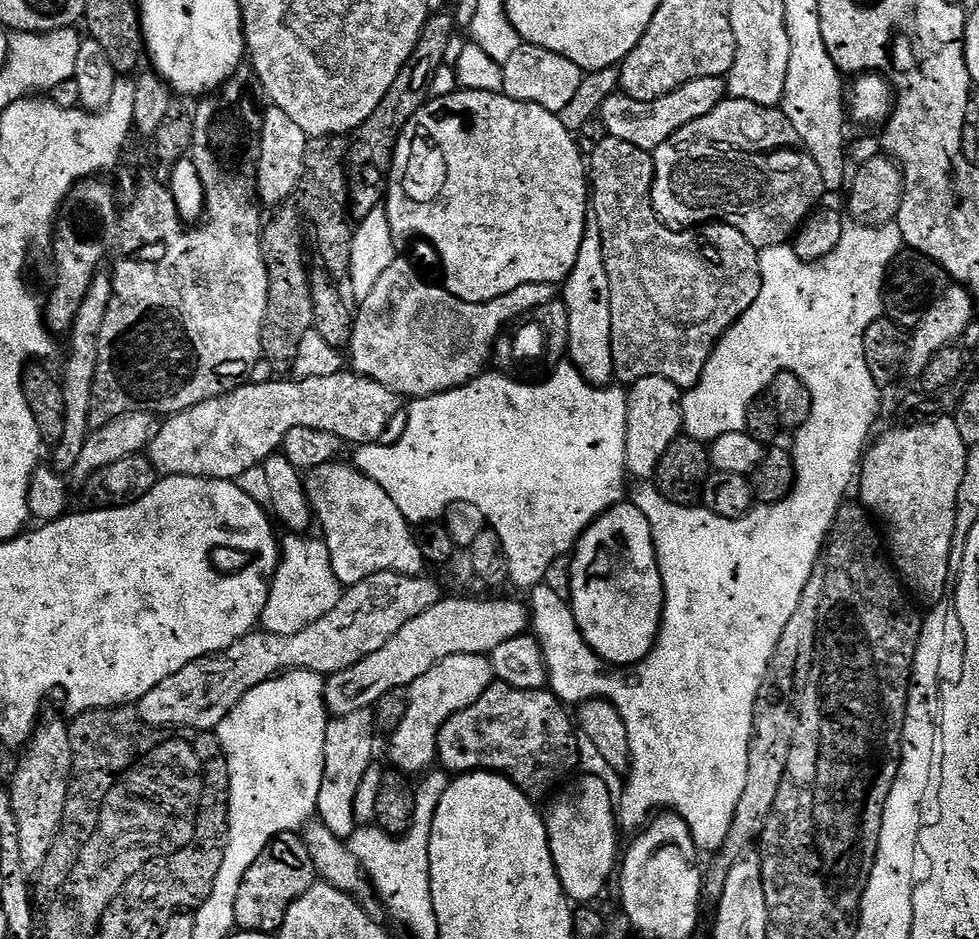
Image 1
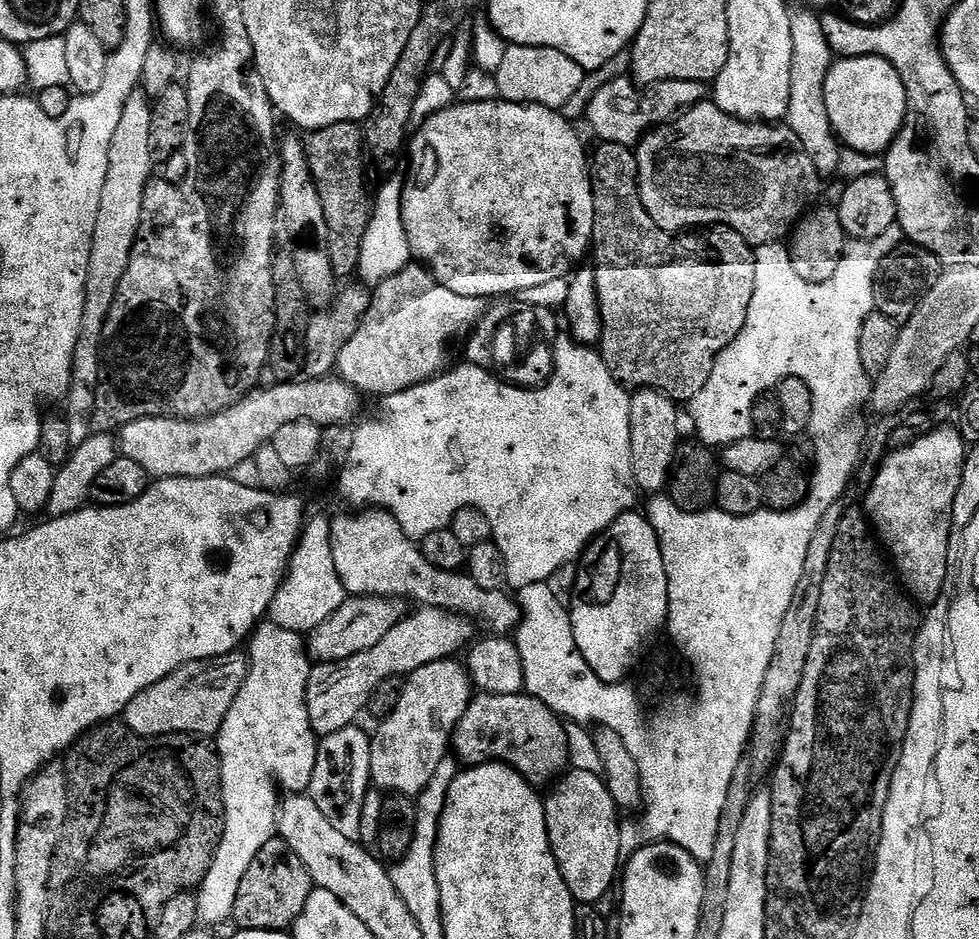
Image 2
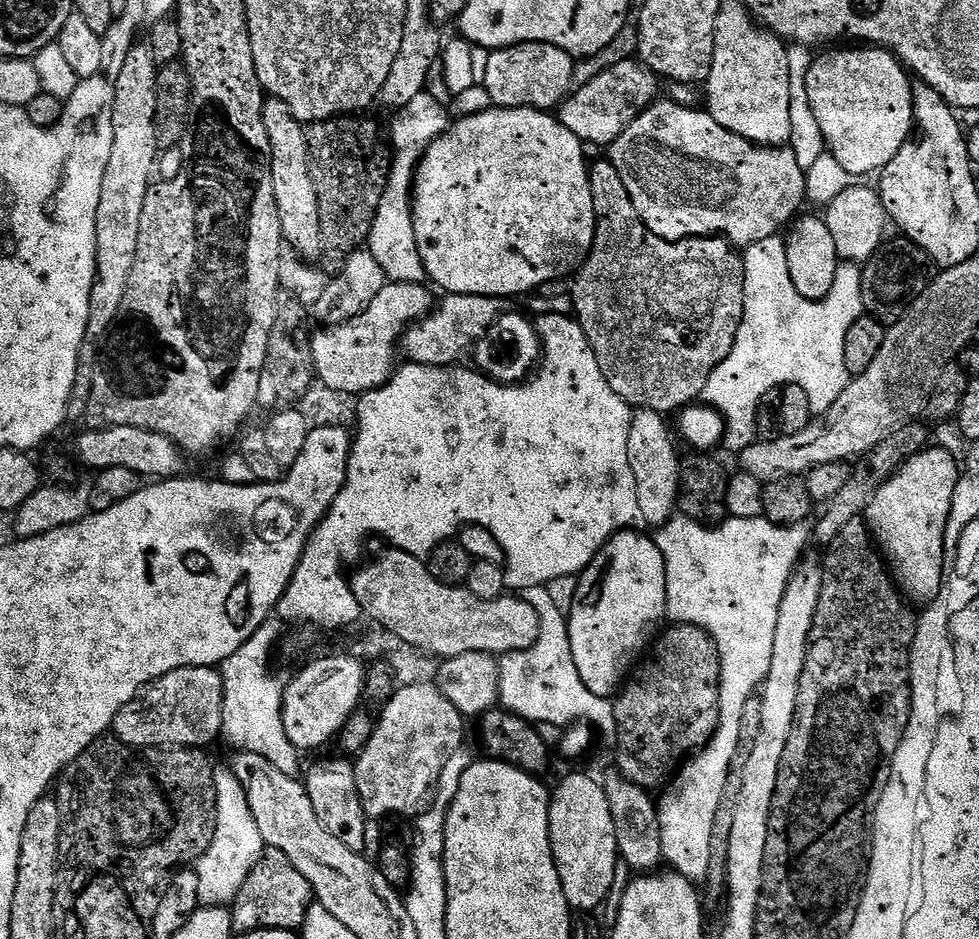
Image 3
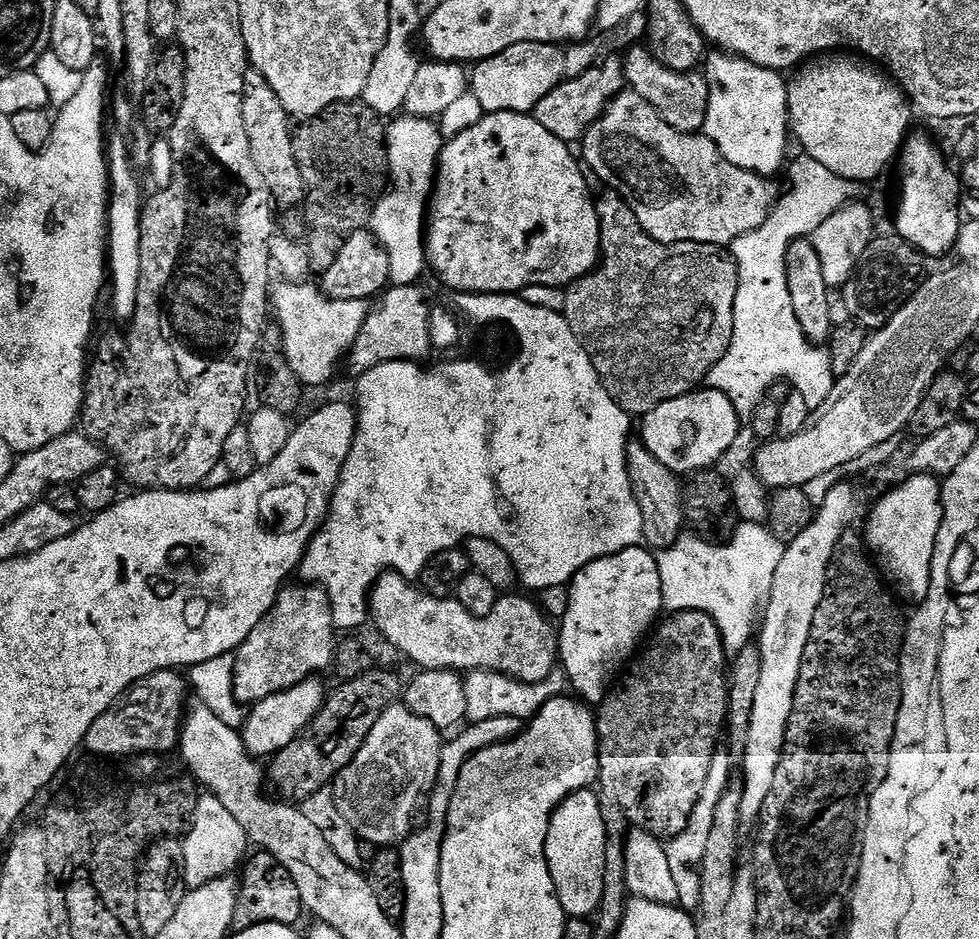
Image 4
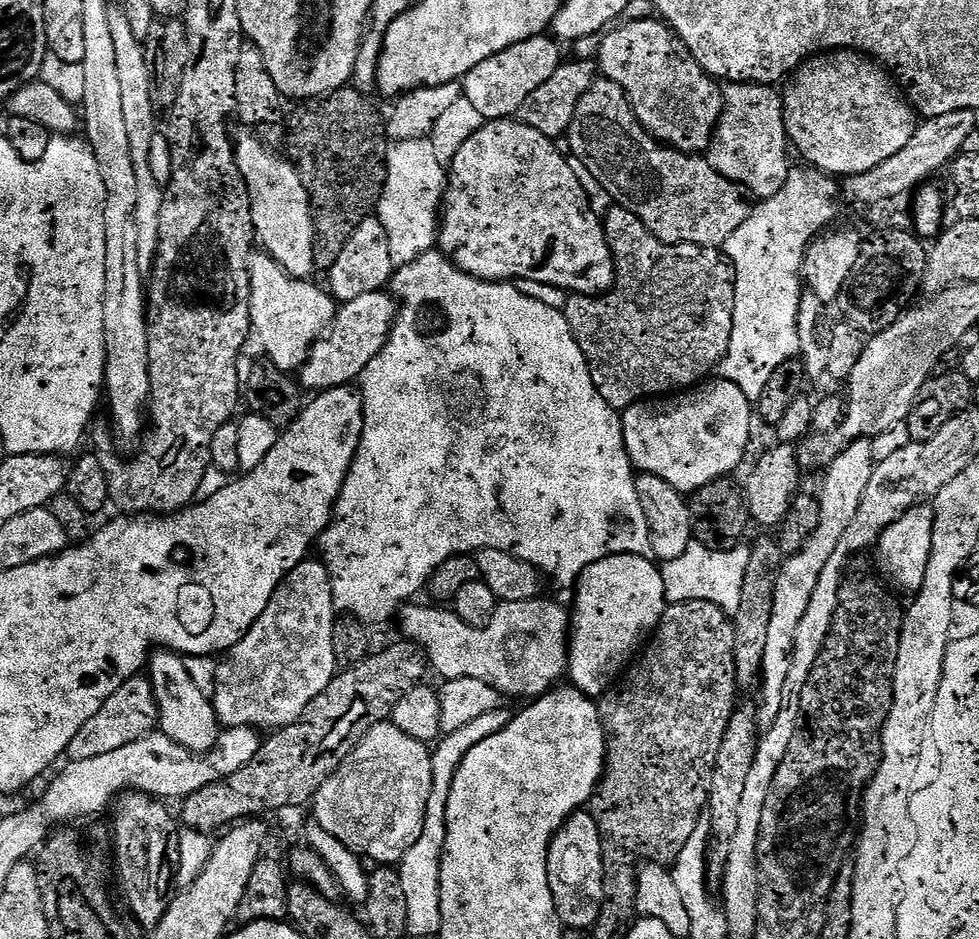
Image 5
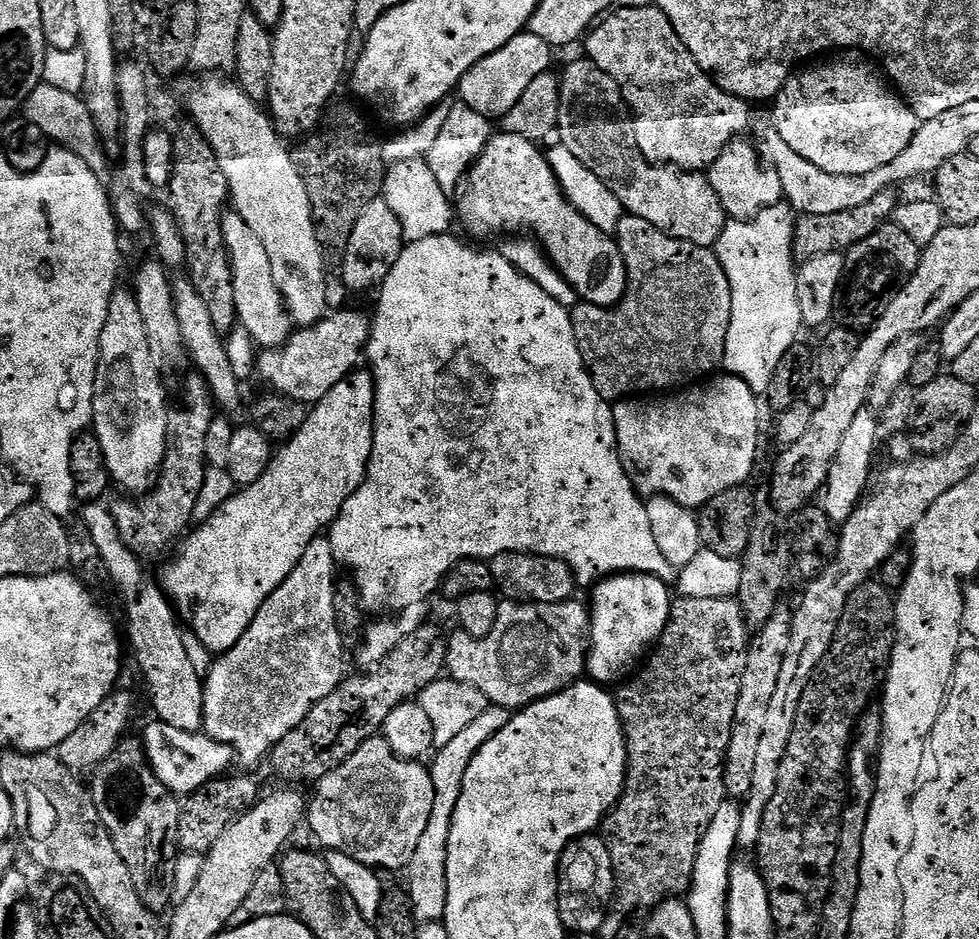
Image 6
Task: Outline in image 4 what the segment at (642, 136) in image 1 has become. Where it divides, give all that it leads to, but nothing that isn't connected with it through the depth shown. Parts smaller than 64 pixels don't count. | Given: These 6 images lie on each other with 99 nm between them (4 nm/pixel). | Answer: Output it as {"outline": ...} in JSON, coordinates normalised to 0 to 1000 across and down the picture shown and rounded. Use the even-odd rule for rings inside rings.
{"outline":[[[627,59],[590,82],[576,84],[566,96],[562,96],[562,100],[558,100],[558,104],[554,104],[554,109],[550,109],[545,122],[554,134],[558,134],[558,138],[570,147],[581,151],[591,150],[601,135],[620,117],[625,105],[638,94],[638,65],[632,59]]]}

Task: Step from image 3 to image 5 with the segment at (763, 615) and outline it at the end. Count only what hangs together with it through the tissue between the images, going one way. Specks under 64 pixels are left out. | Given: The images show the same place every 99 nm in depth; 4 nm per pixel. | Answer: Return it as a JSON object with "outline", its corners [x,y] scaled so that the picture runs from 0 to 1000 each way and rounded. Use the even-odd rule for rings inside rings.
{"outline":[[[709,577],[701,590],[697,590],[697,594],[688,594],[677,602],[681,642],[716,639],[739,647],[745,654],[751,654],[758,641],[758,626],[767,590],[768,585],[764,581],[736,586]]]}

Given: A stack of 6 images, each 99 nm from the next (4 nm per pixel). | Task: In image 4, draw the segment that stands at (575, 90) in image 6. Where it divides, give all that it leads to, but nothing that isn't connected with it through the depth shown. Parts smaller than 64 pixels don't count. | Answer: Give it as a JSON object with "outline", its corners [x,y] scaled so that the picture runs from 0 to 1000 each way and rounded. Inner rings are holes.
{"outline":[[[645,96],[633,98],[625,105],[620,117],[597,142],[596,153],[596,174],[602,180],[605,178],[615,191],[626,187],[634,196],[630,197],[644,210],[652,236],[656,236],[661,247],[677,260],[713,258],[746,262],[758,253],[758,249],[774,245],[799,212],[799,200],[792,196],[792,191],[775,187],[773,183],[746,173],[722,143],[689,136],[663,106]]]}

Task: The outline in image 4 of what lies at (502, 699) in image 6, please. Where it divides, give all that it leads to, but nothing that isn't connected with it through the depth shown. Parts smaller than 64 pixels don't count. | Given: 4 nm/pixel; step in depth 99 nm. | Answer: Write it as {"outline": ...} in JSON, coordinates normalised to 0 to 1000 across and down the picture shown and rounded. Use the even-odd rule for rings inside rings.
{"outline":[[[399,607],[390,610],[384,618],[383,624],[381,624],[378,632],[378,652],[382,657],[382,665],[392,672],[392,677],[406,690],[409,694],[414,694],[423,706],[429,707],[430,712],[436,714],[438,711],[460,711],[463,714],[506,714],[508,716],[518,716],[520,720],[526,720],[528,722],[534,722],[540,726],[546,726],[549,724],[557,724],[558,721],[565,719],[570,711],[570,673],[564,665],[560,661],[560,656],[546,643],[543,639],[538,639],[535,635],[519,635],[523,633],[515,633],[510,636],[507,643],[506,651],[499,654],[498,657],[486,657],[482,656],[480,650],[476,644],[470,642],[466,637],[459,637],[457,635],[445,635],[443,632],[434,628],[428,621],[422,620],[416,613],[410,613],[407,609]]]}

